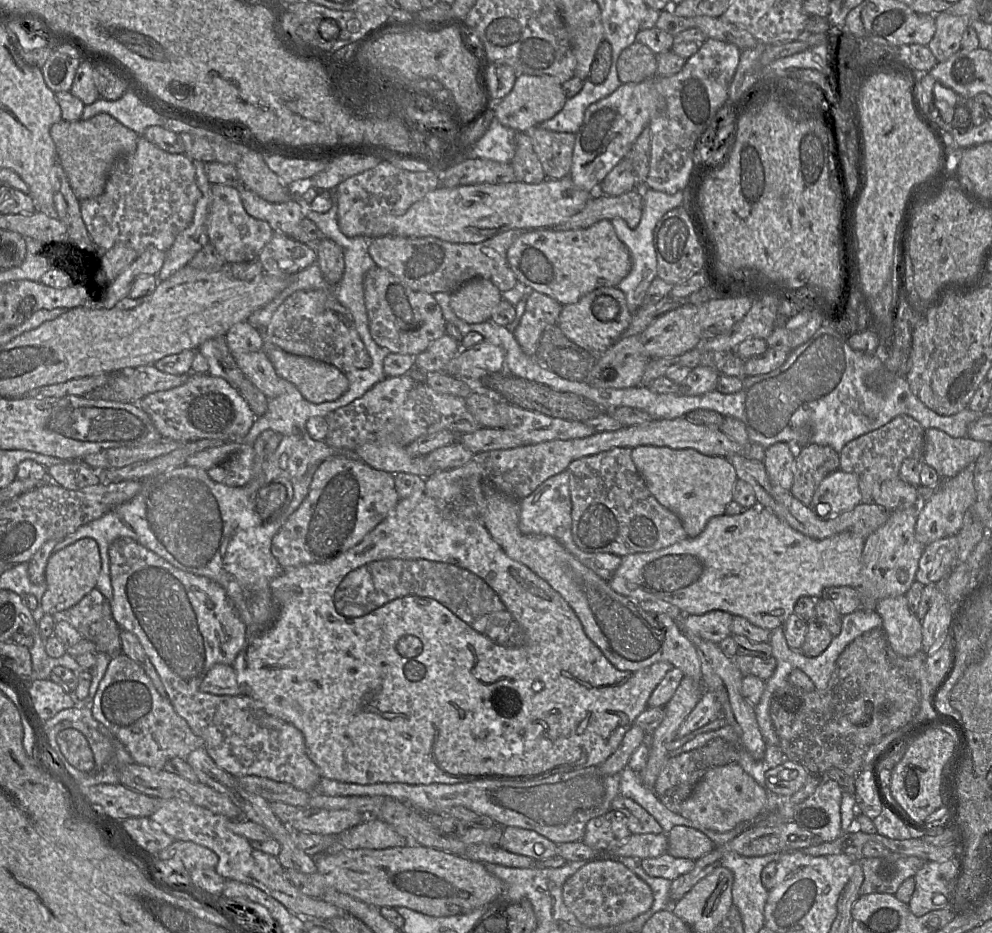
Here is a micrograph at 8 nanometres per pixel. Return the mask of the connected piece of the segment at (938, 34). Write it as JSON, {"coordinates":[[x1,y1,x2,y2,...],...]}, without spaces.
{"coordinates":[[947,10,935,15,935,23,935,33,928,47,937,62,943,62,961,49,962,36,970,20]]}

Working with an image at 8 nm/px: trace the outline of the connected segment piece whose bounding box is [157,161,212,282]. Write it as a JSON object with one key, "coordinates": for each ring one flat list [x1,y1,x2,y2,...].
{"coordinates":[[194,162,196,184,200,198,196,202,193,219,175,239,167,251,166,259,157,274,158,282,165,281,189,264,191,259,209,243,207,218,211,204,211,186,206,174,206,164]]}

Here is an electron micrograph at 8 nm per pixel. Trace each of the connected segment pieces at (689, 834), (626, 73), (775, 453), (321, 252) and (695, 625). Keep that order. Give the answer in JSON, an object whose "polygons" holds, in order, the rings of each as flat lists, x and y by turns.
{"polygons":[[[675,826,668,834,667,853,675,858,697,861,711,853,715,843,702,832,687,826]],[[635,41,621,52,617,70,622,84,655,78,658,72,657,55,646,45]],[[778,442,765,449,763,463,773,485,791,490,794,460,795,449,788,443]],[[323,238,316,245,317,264,330,286,339,283,345,270,344,252,334,241]],[[713,610,702,615,683,615,679,621,681,630,704,640,719,644,731,633,734,616,721,610]]]}

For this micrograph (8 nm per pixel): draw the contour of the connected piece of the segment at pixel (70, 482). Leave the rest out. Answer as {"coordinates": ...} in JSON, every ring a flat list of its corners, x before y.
{"coordinates":[[65,461,46,469,49,479,67,490,81,490,100,483,98,472,83,461]]}

